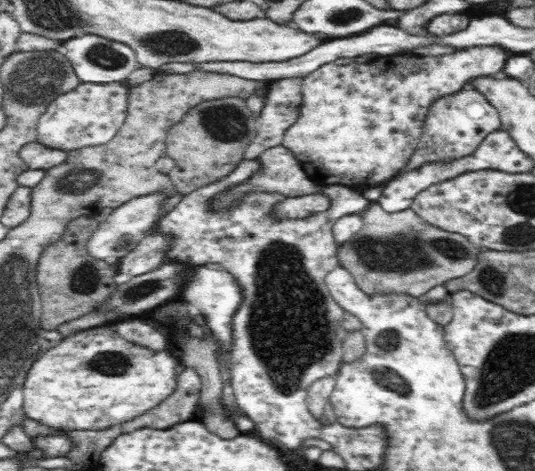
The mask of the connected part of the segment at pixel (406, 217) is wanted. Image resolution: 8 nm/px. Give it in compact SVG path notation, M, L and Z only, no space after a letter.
M371 202L360 215L363 219L361 230L351 236L347 242L337 246L337 258L340 264L353 275L358 287L367 294L407 293L421 297L435 286L469 274L478 261L478 254L484 250L482 247L475 246L462 234L447 232L428 224L411 208L390 213L378 202Z

